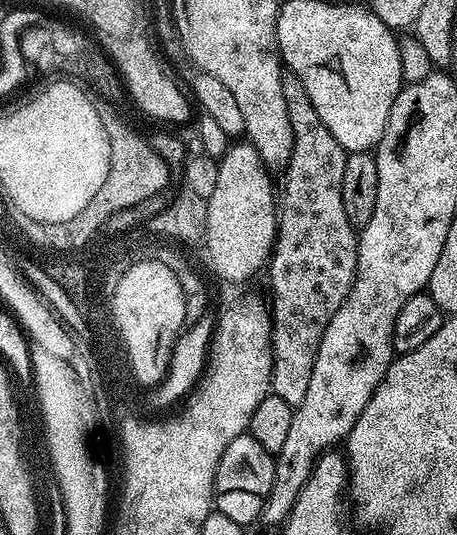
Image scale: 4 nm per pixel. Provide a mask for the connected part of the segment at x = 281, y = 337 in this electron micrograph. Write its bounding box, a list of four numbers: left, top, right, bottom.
[267,73,358,409]

